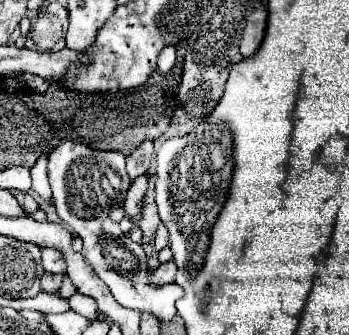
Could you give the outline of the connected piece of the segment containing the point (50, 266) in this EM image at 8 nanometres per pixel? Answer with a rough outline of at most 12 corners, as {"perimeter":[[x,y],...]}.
{"perimeter":[[42,248],[46,272],[64,274],[66,262],[56,248]]}

